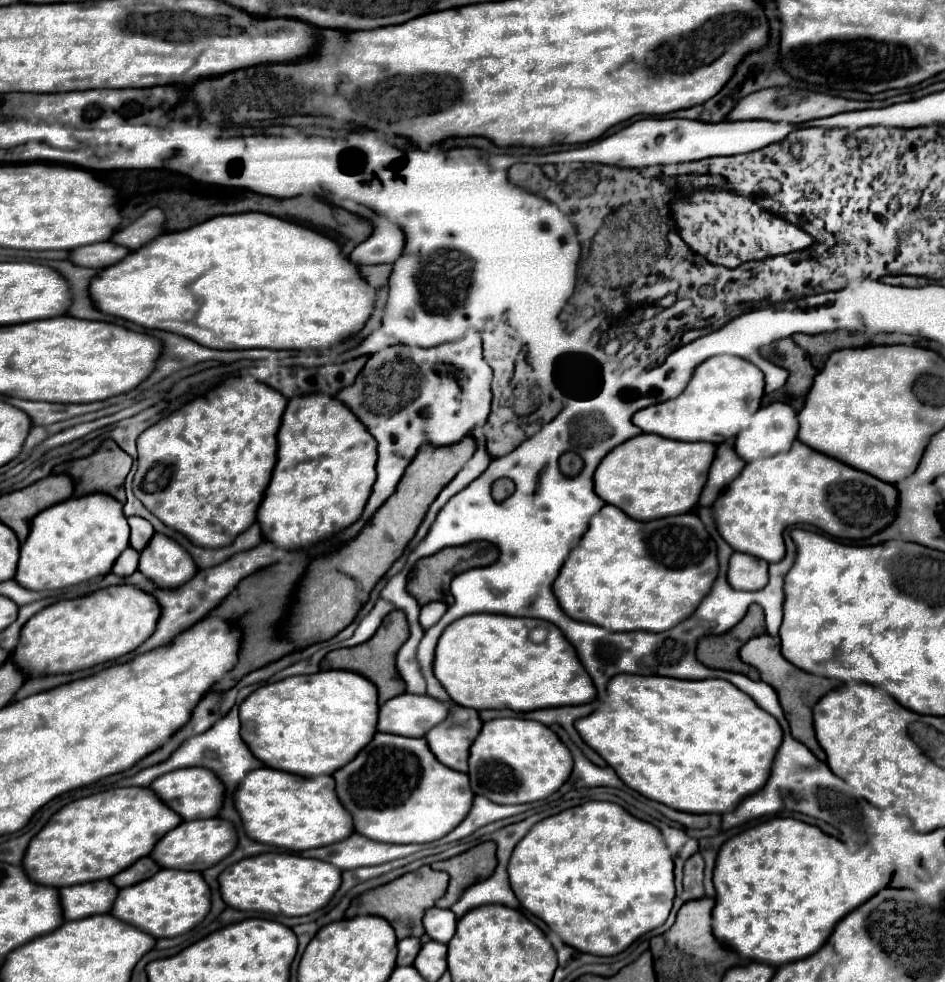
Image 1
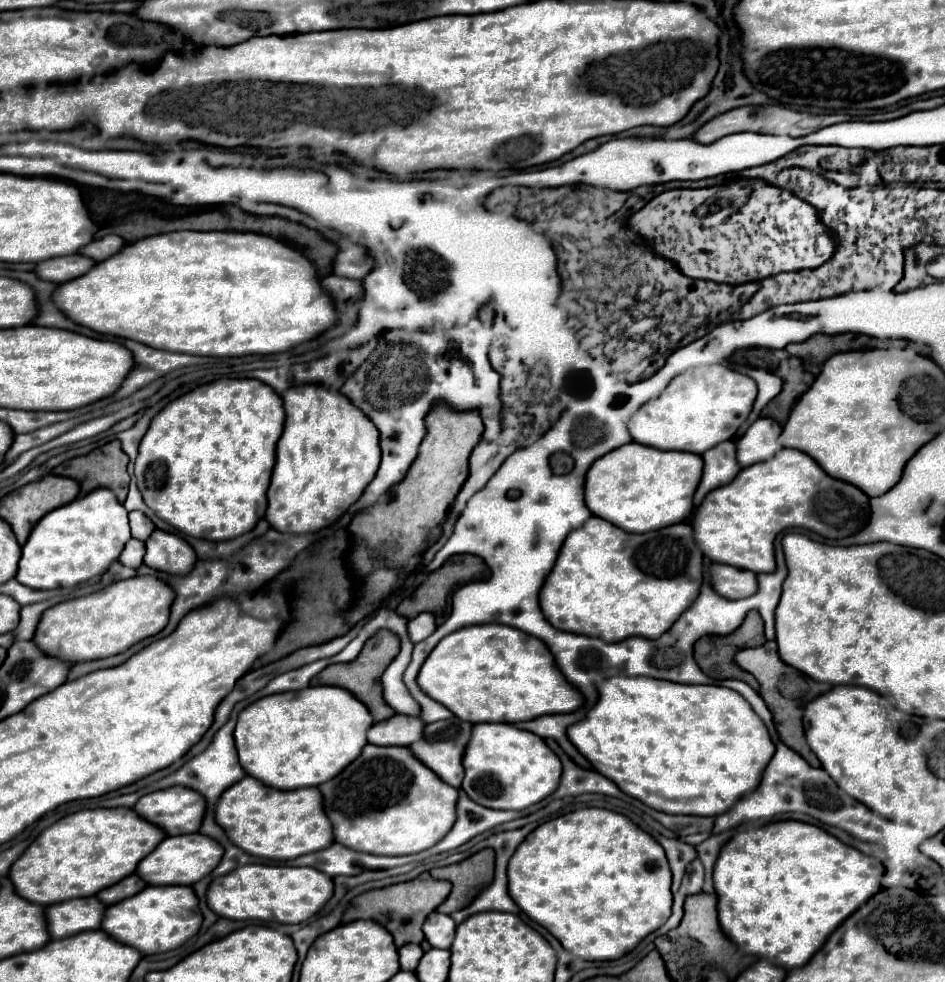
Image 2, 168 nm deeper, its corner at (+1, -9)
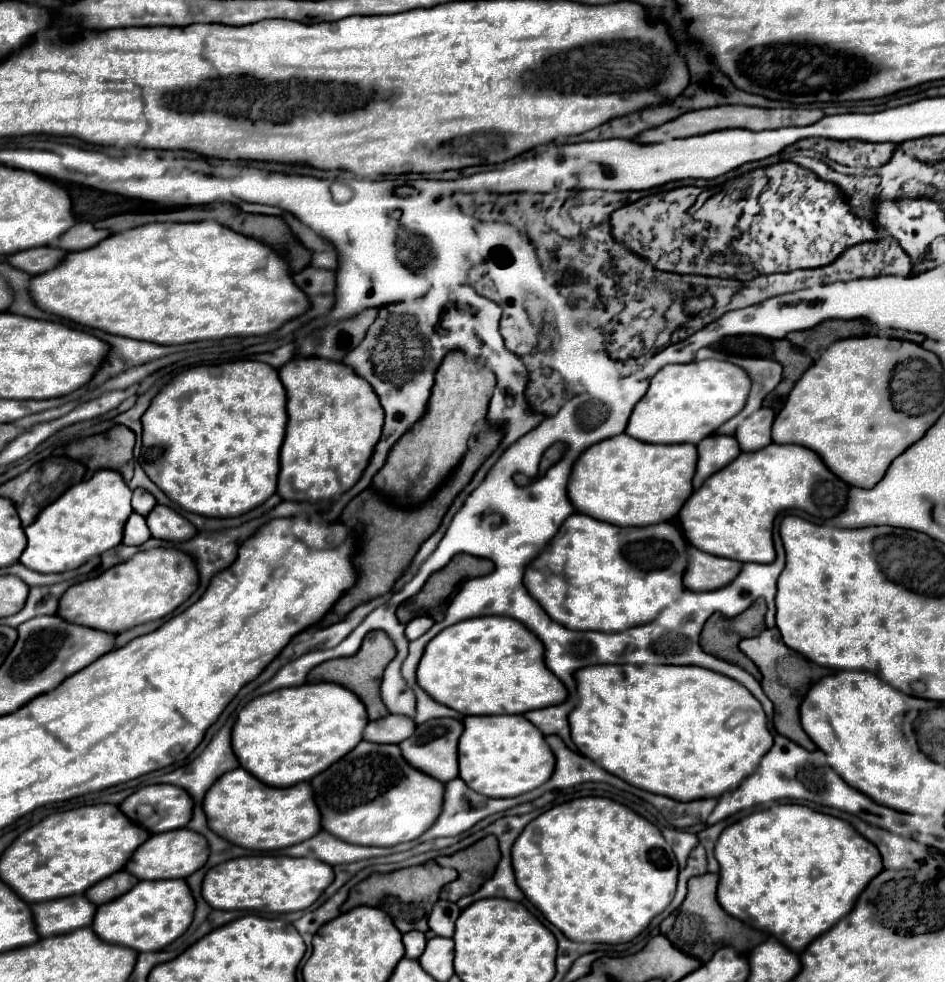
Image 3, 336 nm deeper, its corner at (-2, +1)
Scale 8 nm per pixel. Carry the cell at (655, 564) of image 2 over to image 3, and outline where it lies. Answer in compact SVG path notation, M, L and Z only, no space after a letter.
M573 513L539 557L527 565L523 583L543 611L567 629L625 631L653 621L681 597L685 549L687 541L673 523L631 531Z

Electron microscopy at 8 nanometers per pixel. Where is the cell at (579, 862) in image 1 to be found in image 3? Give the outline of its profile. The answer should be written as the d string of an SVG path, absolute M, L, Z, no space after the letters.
M581 797L535 817L513 849L517 885L571 941L625 943L637 937L671 903L677 861L661 831L605 797Z

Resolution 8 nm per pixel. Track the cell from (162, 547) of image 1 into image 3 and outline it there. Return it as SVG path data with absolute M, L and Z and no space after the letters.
M155 505L153 511L147 515L147 525L153 537L173 543L191 539L197 533L193 523L189 523L181 513L167 505Z

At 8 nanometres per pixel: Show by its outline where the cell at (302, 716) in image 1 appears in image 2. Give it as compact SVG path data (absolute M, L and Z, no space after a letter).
M318 685L268 695L248 705L238 715L234 739L244 771L268 787L318 787L360 755L372 723L370 709L348 689Z

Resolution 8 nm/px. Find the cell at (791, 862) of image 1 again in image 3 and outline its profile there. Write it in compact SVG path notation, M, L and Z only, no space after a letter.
M795 803L773 805L725 827L715 845L715 858L721 865L717 899L723 909L743 923L775 935L795 953L803 951L815 937L845 917L859 899L859 893L883 871L877 847L859 835L855 827Z

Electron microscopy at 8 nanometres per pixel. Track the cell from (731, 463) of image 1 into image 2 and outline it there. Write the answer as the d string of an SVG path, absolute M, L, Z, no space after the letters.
M724 441L712 449L708 449L704 455L704 475L700 481L700 487L694 495L694 505L698 507L704 497L714 491L716 487L728 485L738 473L740 465L736 463L736 445L734 441Z

